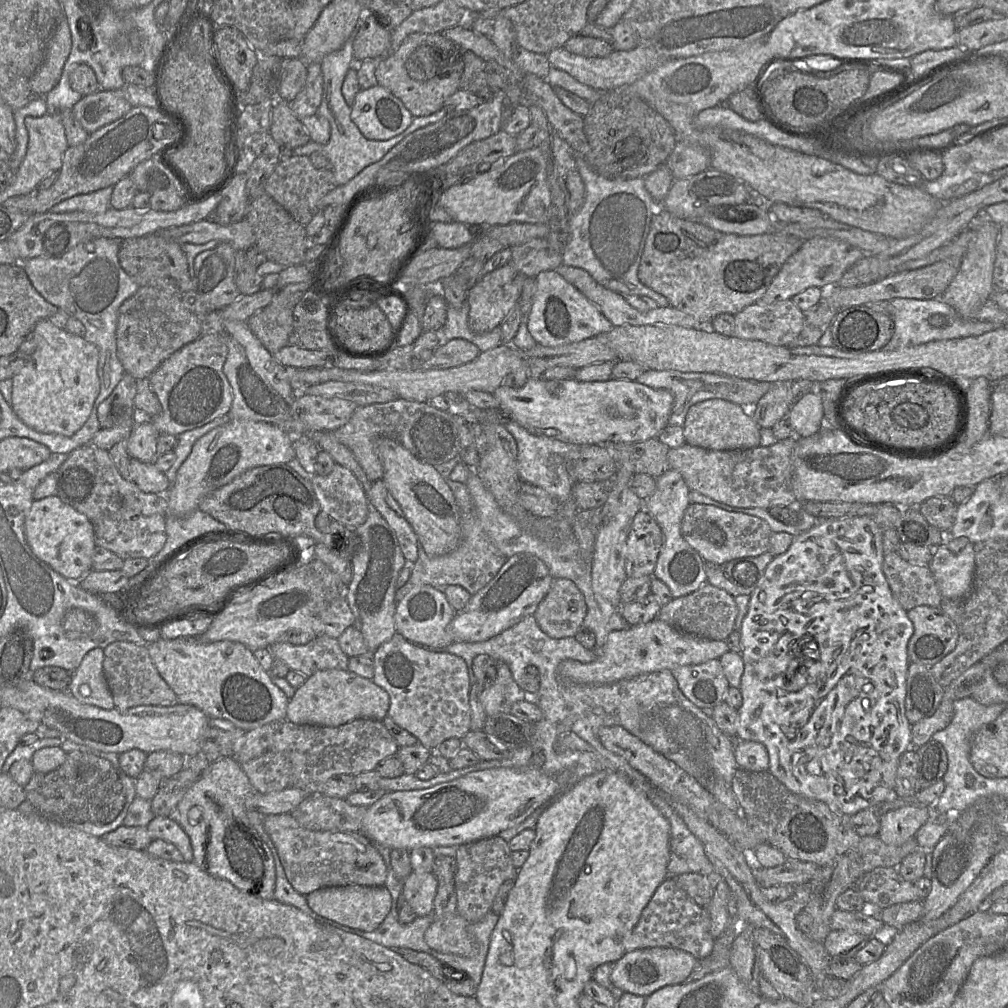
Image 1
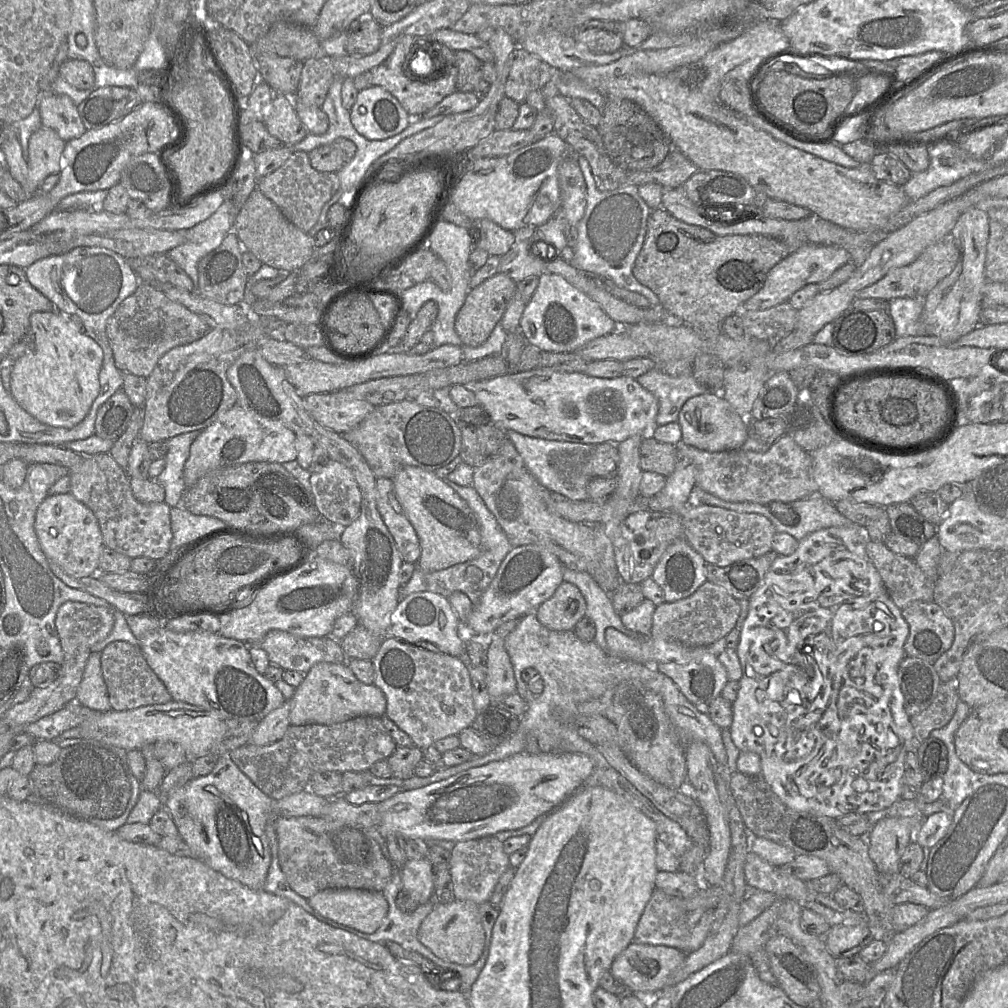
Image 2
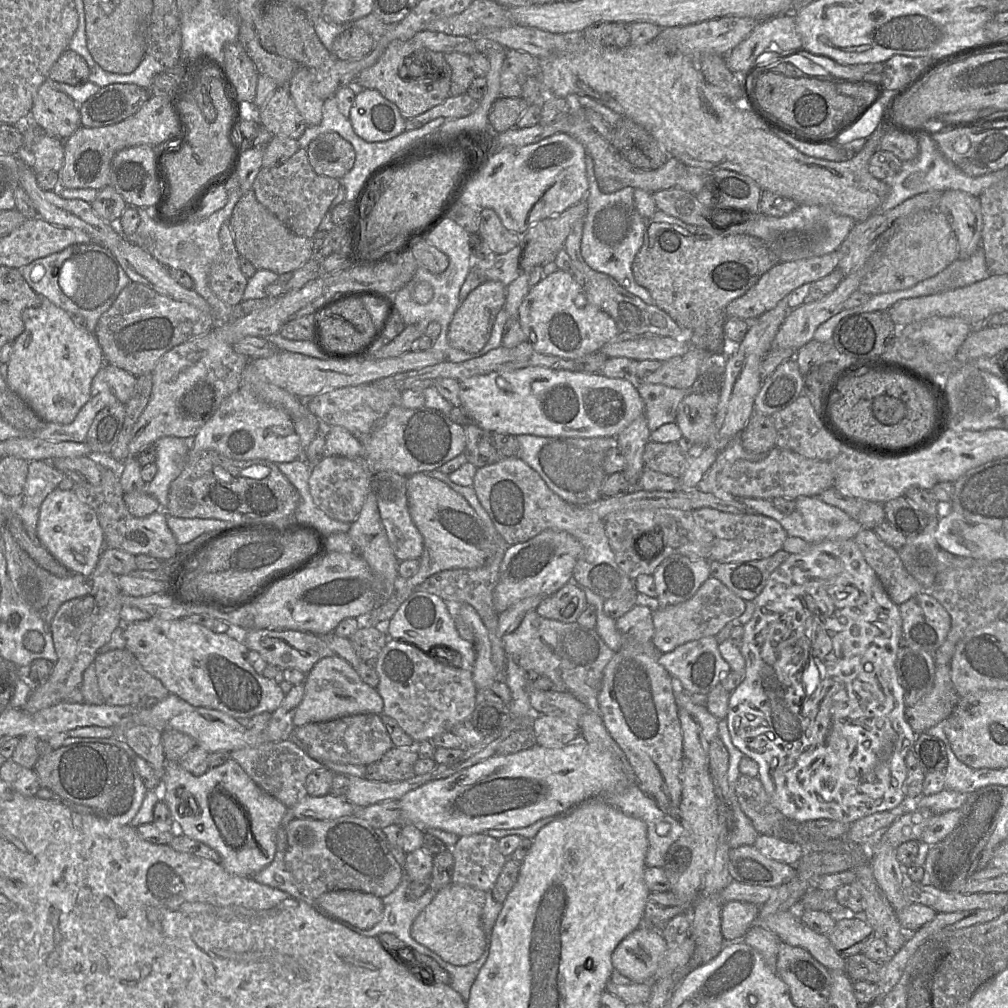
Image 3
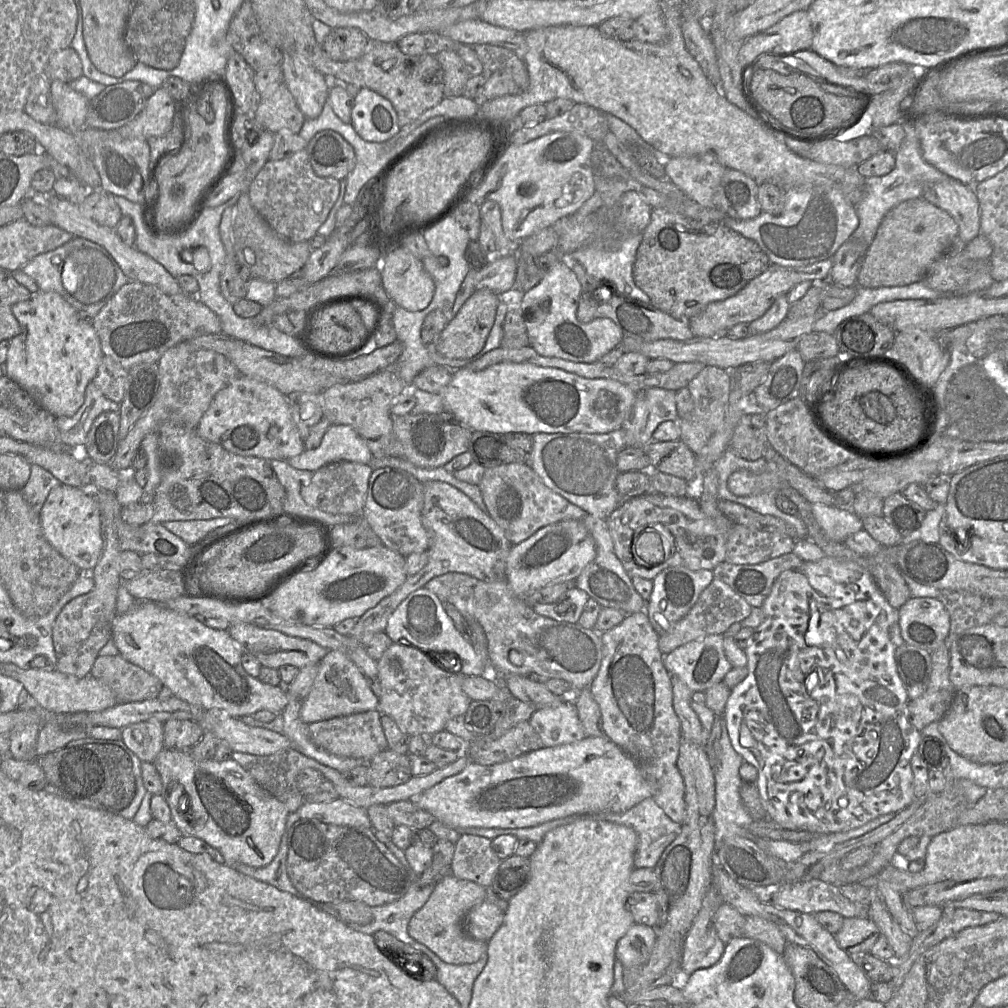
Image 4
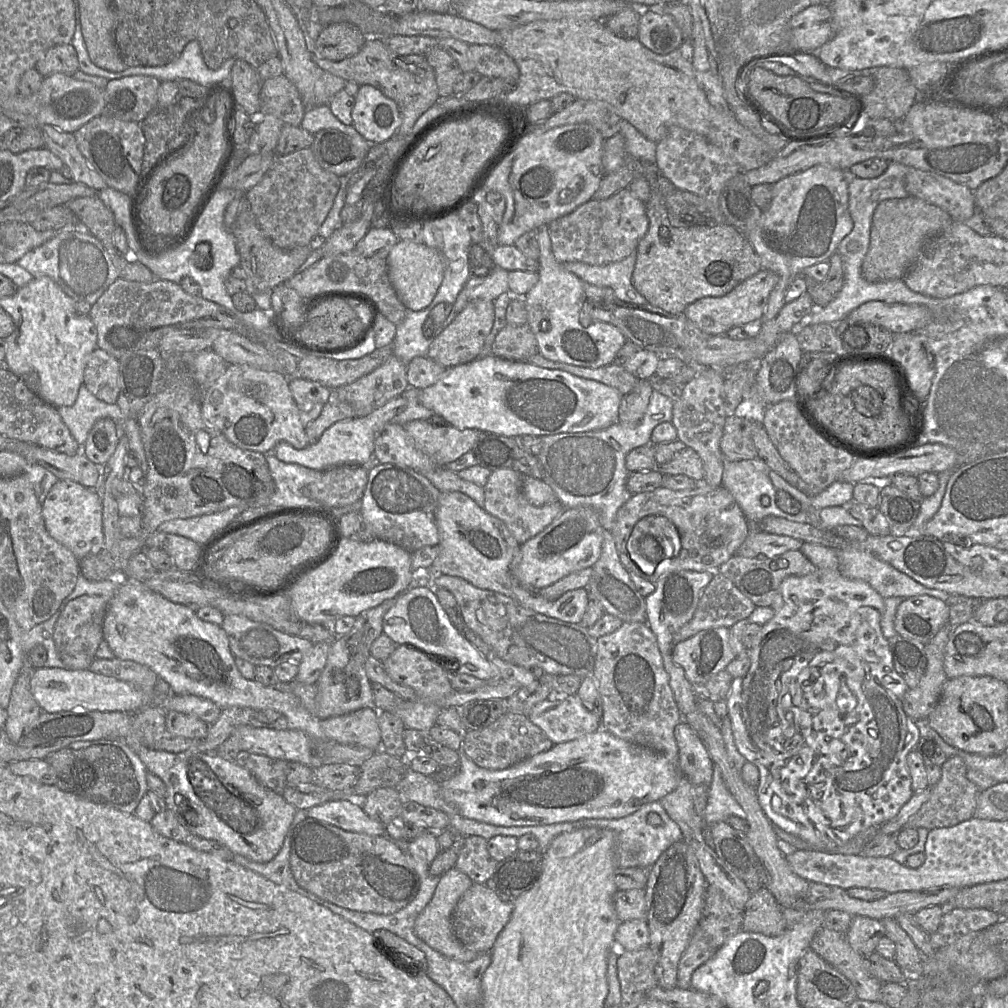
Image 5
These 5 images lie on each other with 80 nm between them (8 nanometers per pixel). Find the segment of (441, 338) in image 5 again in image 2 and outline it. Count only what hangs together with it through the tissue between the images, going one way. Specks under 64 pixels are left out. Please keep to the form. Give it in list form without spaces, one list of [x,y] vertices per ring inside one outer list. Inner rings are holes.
[[[496,273],[471,289],[455,319],[455,331],[463,344],[478,347],[484,343],[500,322],[511,299],[517,291],[517,283],[503,273]]]

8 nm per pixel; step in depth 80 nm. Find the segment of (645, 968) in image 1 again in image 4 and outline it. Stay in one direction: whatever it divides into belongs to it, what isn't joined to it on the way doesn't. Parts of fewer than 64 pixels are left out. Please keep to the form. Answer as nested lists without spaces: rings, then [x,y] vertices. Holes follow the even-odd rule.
[[[633,924],[618,940],[615,958],[626,968],[646,963],[655,946],[657,935],[654,927]]]

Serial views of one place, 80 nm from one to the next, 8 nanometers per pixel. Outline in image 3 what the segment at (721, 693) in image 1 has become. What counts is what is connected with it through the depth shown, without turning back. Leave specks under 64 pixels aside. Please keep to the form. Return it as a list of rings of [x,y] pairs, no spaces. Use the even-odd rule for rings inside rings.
[[[715,637],[691,641],[671,652],[660,654],[658,663],[672,676],[679,688],[691,694],[707,695],[731,671],[729,664],[720,655],[719,644]]]

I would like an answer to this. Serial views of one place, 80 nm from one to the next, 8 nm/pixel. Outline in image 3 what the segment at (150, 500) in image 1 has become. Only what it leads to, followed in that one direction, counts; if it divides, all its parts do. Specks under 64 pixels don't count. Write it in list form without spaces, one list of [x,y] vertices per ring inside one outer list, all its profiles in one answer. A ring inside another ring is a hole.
[[[105,468],[99,484],[74,483],[72,489],[77,497],[94,510],[102,528],[105,547],[126,551],[135,556],[145,554],[160,561],[173,558],[178,549],[174,534],[167,525],[167,515],[159,510],[146,517],[135,517],[127,509],[123,500],[124,492],[117,473]]]

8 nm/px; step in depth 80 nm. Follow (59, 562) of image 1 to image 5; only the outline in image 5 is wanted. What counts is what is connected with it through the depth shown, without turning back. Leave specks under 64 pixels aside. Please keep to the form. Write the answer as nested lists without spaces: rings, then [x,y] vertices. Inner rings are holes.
[[[58,480],[48,492],[42,504],[42,516],[48,534],[58,543],[70,550],[78,559],[101,552],[104,544],[102,530],[102,504],[95,490],[71,480]]]

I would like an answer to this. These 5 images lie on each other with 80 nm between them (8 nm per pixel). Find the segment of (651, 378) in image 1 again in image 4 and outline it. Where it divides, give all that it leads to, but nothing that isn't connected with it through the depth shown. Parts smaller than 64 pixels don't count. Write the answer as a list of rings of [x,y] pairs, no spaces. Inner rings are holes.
[[[650,387],[641,393],[648,408],[646,425],[641,434],[641,444],[645,448],[652,441],[652,434],[658,425],[665,421],[676,421],[678,415],[675,404],[675,391]]]

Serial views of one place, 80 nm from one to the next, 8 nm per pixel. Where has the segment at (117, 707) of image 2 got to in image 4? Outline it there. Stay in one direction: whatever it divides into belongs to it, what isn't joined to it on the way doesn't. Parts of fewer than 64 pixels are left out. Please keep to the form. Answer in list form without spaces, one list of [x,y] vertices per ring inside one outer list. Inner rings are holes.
[[[121,655],[97,656],[91,676],[107,685],[118,703],[140,702],[158,698],[162,682]]]

